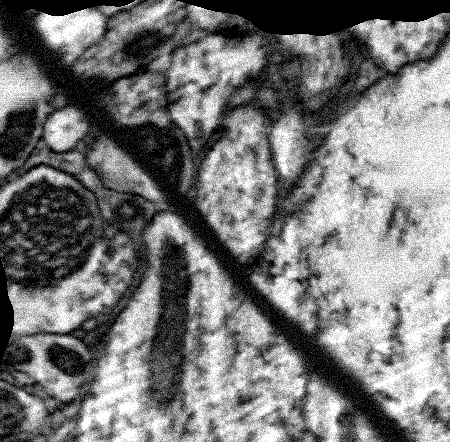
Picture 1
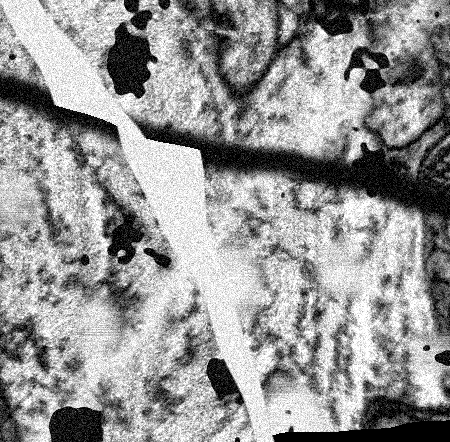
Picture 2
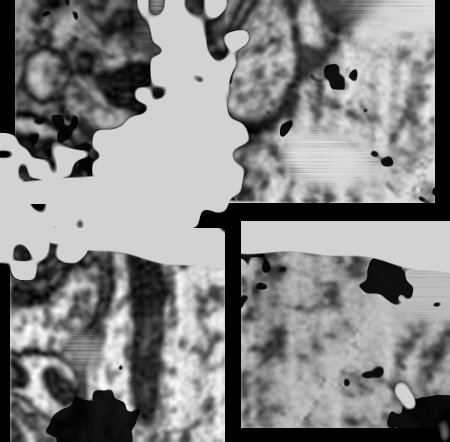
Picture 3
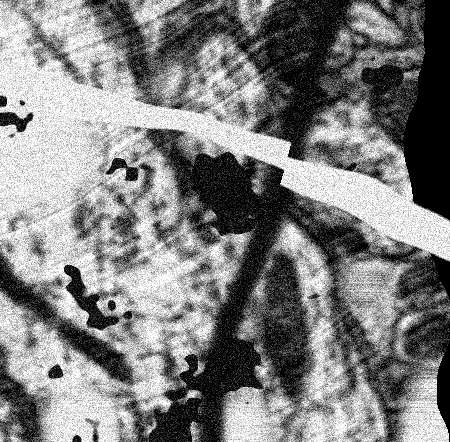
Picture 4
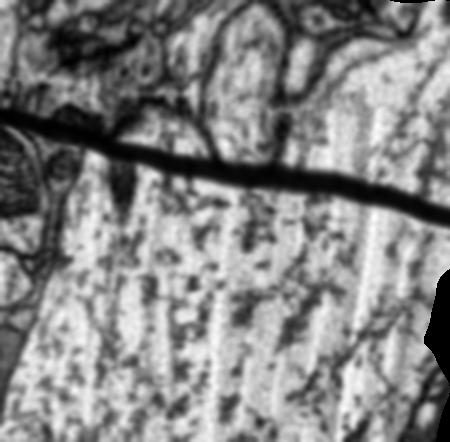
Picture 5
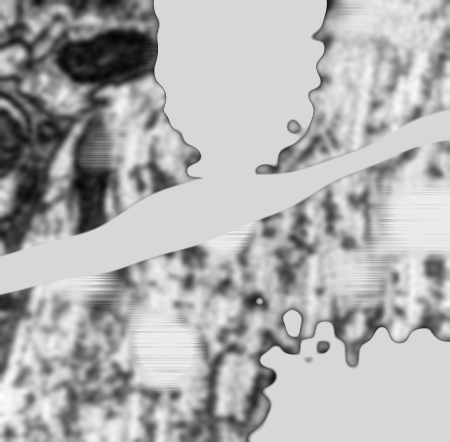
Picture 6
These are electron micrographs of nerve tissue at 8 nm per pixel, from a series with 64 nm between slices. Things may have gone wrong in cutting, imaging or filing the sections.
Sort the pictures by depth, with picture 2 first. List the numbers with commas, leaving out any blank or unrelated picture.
2, 5, 6, 3, 1, 4

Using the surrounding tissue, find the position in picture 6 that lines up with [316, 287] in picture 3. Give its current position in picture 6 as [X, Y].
[273, 277]

